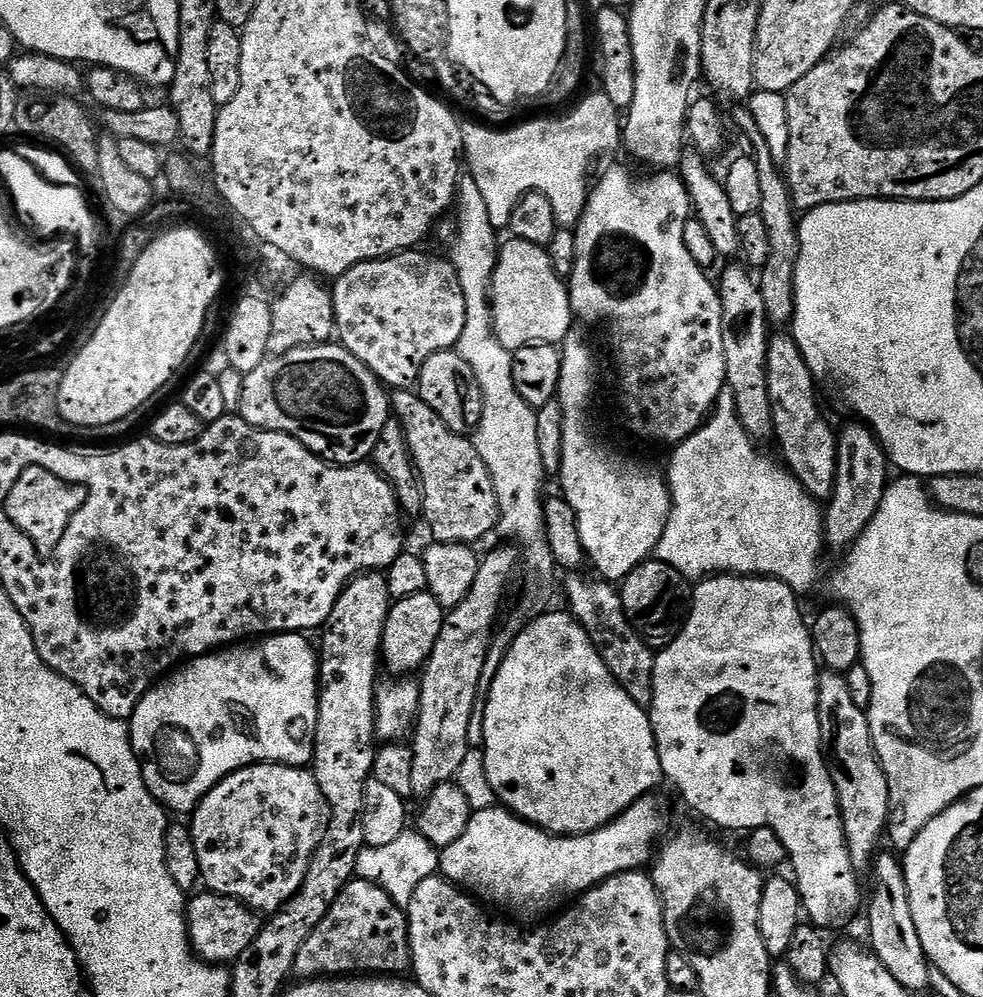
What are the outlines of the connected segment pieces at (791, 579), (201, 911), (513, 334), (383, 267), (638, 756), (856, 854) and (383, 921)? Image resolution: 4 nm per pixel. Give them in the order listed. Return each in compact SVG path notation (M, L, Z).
M727 386L721 388L720 396L716 400L716 407L712 409L708 419L700 425L700 429L693 436L689 436L687 440L675 445L673 452L676 453L673 454L668 468L666 467L668 489L672 495L672 509L668 514L668 521L665 524L665 529L662 530L662 536L656 546L654 556L655 559L674 566L674 570L678 570L692 582L717 574L766 576L773 580L781 580L786 586L790 586L793 592L803 594L803 592L808 592L815 586L816 579L820 576L820 551L825 551L826 548L822 508L817 501L813 500L811 494L804 489L802 482L792 472L788 471L779 459L776 459L777 461L771 460L770 457L763 456L755 447L759 448L738 418L731 390Z
M207 890L197 891L196 894L197 896L193 900L191 897L186 904L188 943L200 959L217 966L231 965L260 933L261 917L246 907L241 900Z
M508 238L508 241L499 245L496 253L496 269L492 272L490 281L490 299L492 302L492 329L506 346L509 352L517 352L522 346L531 344L555 344L559 345L573 327L574 313L572 311L572 299L568 296L567 283L554 274L554 266L550 266L550 258L545 245Z
M409 250L382 260L362 262L335 277L330 288L339 343L392 390L411 389L420 379L426 358L455 349L462 338L462 326L466 326L466 298L462 298L462 286L458 286L458 274L451 259L444 257L443 260L420 251L424 250Z
M561 610L561 612L547 612L537 615L536 619L530 621L522 631L517 632L516 637L512 639L510 650L504 656L503 662L498 666L498 674L494 674L494 682L483 701L484 731L482 751L485 774L495 799L508 811L522 817L526 823L538 826L544 832L552 833L553 836L581 836L587 832L598 830L604 824L615 820L633 802L656 790L652 788L662 784L664 771L660 765L654 730L645 705L634 702L634 698L630 698L630 694L626 694L626 690L622 690L622 686L618 686L618 682L614 678L614 674L610 674L606 662L602 662L594 642L590 642L590 634L586 634L586 630L571 614L564 610Z
M824 670L818 675L818 730L820 752L836 791L852 865L858 870L867 869L877 855L880 836L882 840L882 833L888 827L888 787L880 760L876 757L868 713L854 702L848 677L843 672Z
M353 878L345 883L338 898L330 906L326 918L312 928L310 938L298 950L294 972L301 981L317 978L352 978L357 974L404 974L411 969L412 955L408 942L408 918L405 909L396 905L394 898L369 880Z

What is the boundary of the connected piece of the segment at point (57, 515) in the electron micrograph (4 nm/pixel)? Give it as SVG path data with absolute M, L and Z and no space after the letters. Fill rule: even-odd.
M44 464L44 468L20 468L20 476L12 480L8 496L4 496L4 512L8 512L8 520L12 520L16 528L24 528L24 536L28 536L32 552L36 552L36 560L48 560L48 556L60 548L60 540L64 540L68 528L72 528L72 520L80 516L80 504L84 504L84 500L76 496L76 476L64 480L64 476L52 472L52 464ZM60 492L68 492L72 504L60 504L60 500L56 500Z

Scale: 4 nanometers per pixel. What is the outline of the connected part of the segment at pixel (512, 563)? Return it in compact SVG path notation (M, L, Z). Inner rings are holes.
M512 548L483 553L478 578L474 578L470 594L445 615L438 642L434 642L434 650L419 673L420 705L410 736L412 766L408 770L408 783L413 793L427 794L440 784L449 783L470 749L468 731L470 718L478 708L478 678L482 678L482 666L489 660L488 648L494 639L496 615L500 612L504 591L512 580L516 564L518 568L518 552Z

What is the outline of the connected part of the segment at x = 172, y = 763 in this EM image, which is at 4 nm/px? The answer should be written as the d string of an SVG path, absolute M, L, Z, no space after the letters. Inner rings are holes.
M285 632L283 634L269 634L255 642L240 642L235 646L225 646L214 652L205 652L203 656L191 657L187 662L181 663L171 674L165 675L148 692L134 710L130 721L130 735L132 748L140 760L142 778L150 790L150 794L165 809L173 808L176 812L191 813L196 803L201 800L219 780L224 780L231 772L246 768L249 764L263 762L265 764L291 764L293 766L308 766L312 763L312 743L316 737L316 723L318 722L318 652L308 641L307 635L298 632Z

